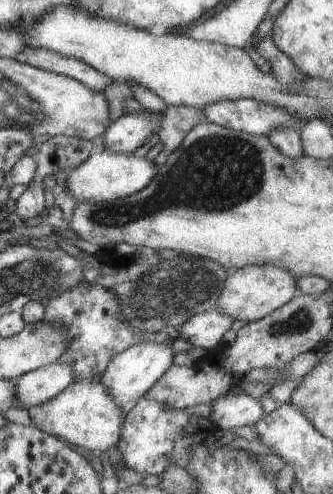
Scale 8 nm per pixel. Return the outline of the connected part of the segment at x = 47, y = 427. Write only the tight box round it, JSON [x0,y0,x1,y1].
[27,380,124,453]

